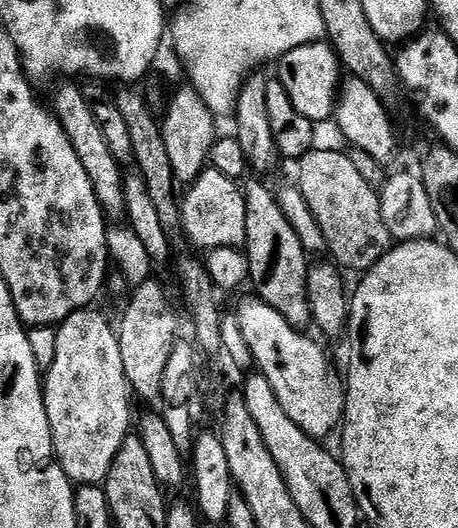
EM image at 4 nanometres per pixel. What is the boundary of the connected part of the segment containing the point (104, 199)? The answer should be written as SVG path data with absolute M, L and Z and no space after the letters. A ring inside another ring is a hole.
M65 85L61 92L57 95L55 103L55 114L57 120L61 123L61 128L65 131L66 137L71 141L71 145L75 149L75 153L79 153L79 157L83 161L83 169L87 169L87 173L93 182L93 188L97 194L97 200L102 211L110 220L117 221L126 214L125 206L125 186L121 181L122 168L119 166L112 151L108 147L105 140L103 129L100 127L99 121L96 119L94 104L85 100L85 95L79 88L73 87L77 85Z

